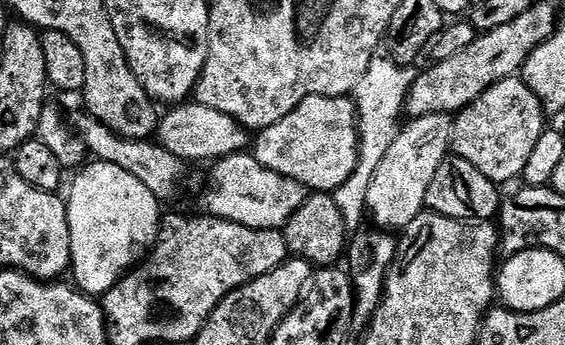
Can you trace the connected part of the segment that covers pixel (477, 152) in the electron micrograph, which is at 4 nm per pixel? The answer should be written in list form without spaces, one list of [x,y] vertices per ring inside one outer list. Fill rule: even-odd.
[[[522,78],[502,79],[454,116],[451,133],[454,154],[481,169],[496,185],[518,180],[545,130],[543,118],[543,102]]]

